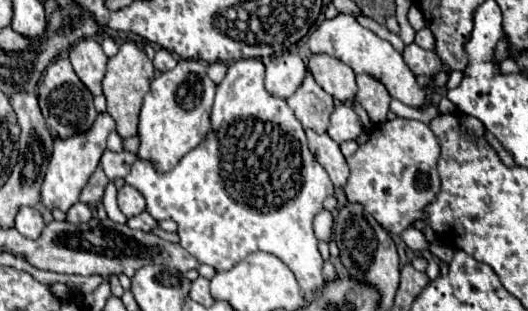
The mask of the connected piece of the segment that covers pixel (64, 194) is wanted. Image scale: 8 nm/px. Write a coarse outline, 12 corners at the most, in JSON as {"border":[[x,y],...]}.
{"border":[[102,112],[92,128],[56,138],[42,204],[68,210],[94,174],[116,128]]}

